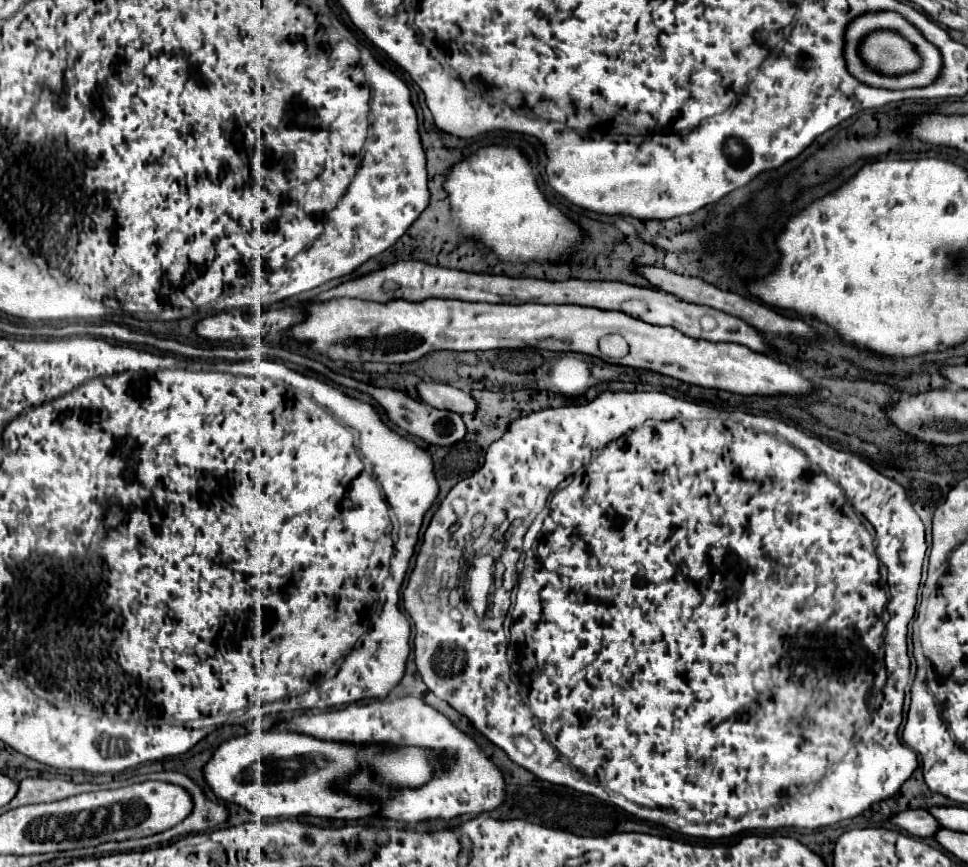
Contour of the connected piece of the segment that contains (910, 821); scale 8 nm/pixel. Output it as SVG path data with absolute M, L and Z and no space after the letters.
M910 809L900 815L894 815L892 823L900 825L902 829L906 829L910 835L916 837L934 837L942 829L938 819L924 809Z

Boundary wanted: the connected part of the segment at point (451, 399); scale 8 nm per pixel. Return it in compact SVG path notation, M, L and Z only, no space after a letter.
M420 381L416 385L416 391L418 391L420 399L432 407L456 411L460 415L476 411L476 401L468 393L464 393L452 385L446 385L446 383Z

